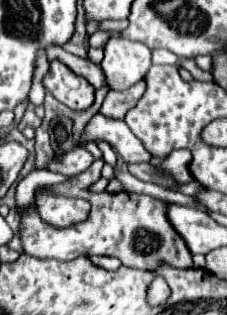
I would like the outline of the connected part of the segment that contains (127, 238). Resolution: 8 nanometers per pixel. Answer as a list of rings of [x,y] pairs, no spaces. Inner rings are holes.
[[[98,158],[86,172],[72,176],[62,184],[44,188],[50,194],[66,196],[66,198],[84,198],[92,204],[88,218],[84,222],[78,222],[78,226],[68,226],[68,230],[56,230],[56,226],[48,226],[48,222],[42,220],[38,214],[36,200],[28,206],[26,212],[22,212],[18,234],[20,234],[24,254],[30,254],[40,260],[44,258],[74,260],[78,256],[102,254],[102,256],[116,256],[124,266],[134,266],[142,270],[152,270],[158,262],[166,262],[174,268],[190,268],[192,254],[186,248],[184,240],[170,226],[166,218],[166,202],[144,194],[132,194],[132,192],[118,192],[118,194],[88,192],[88,186],[100,178],[102,164],[104,158]]]

